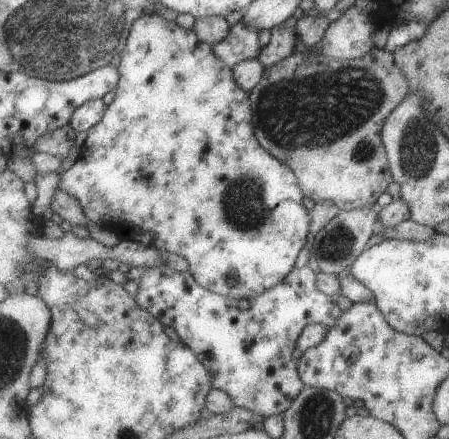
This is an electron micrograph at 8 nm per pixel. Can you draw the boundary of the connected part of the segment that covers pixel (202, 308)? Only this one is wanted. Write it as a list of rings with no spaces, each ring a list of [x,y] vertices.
[[[166,264],[156,268],[132,267],[126,276],[126,290],[136,298],[142,309],[148,310],[154,318],[177,332],[181,341],[198,356],[210,372],[214,389],[228,392],[236,407],[248,408],[265,418],[286,413],[303,388],[298,377],[297,360],[294,359],[300,328],[306,328],[310,324],[332,328],[342,316],[342,310],[331,302],[331,298],[316,288],[316,270],[312,264],[294,268],[283,282],[266,290],[254,300],[234,300],[216,294],[208,288],[202,288],[202,284],[189,271],[176,272]]]

